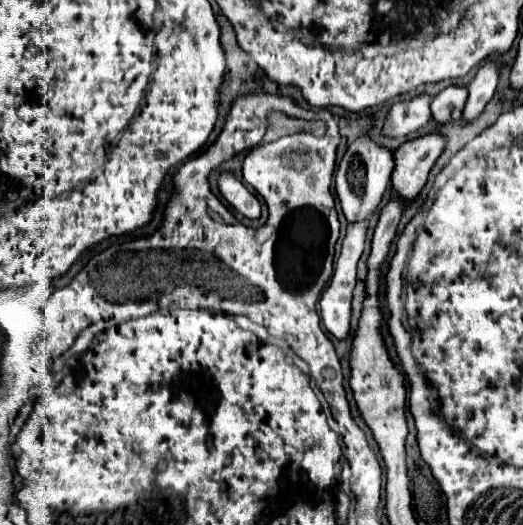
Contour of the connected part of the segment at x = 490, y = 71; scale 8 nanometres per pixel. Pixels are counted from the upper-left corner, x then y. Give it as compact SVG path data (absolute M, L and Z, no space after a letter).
M486 62L474 76L474 80L468 86L468 102L464 106L464 120L474 120L486 106L486 102L492 98L500 72L504 70L504 64L500 62Z

